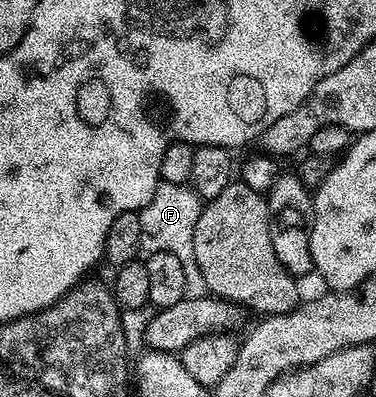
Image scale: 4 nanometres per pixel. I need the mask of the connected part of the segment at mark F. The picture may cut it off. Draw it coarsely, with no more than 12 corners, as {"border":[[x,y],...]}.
{"border":[[160,182],[139,212],[141,249],[173,253],[185,285],[200,270],[192,237],[202,202],[190,186]]}

